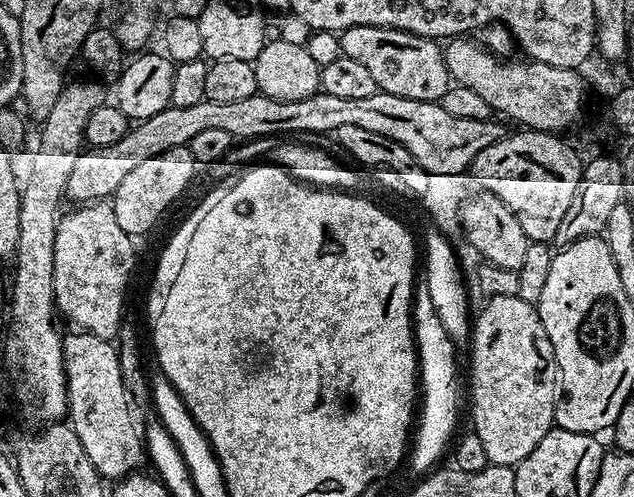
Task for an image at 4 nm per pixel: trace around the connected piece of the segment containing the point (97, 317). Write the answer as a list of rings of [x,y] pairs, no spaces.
[[[96,200],[90,204],[79,204],[62,215],[57,224],[57,241],[53,243],[53,288],[55,304],[60,315],[72,322],[76,331],[108,340],[118,339],[119,326],[125,319],[123,301],[127,298],[127,285],[135,270],[135,246],[132,235],[117,224],[110,201]]]

